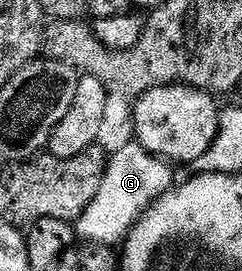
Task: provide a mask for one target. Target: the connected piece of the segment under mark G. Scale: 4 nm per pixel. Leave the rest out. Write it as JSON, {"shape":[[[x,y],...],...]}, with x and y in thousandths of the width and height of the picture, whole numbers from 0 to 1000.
{"shape":[[[562,520],[455,568],[397,731],[310,819],[314,863],[380,900],[496,908],[612,764],[719,686],[715,624],[702,598],[599,554]]]}

